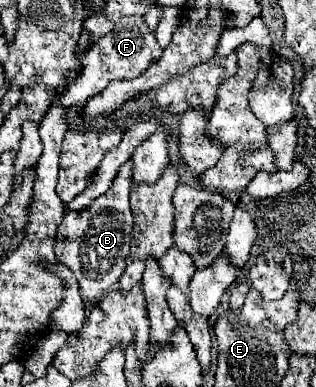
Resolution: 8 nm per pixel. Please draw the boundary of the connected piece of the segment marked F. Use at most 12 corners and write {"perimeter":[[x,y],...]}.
{"perimeter":[[125,16],[81,56],[59,92],[83,106],[109,82],[143,74],[163,48],[141,16]]}

